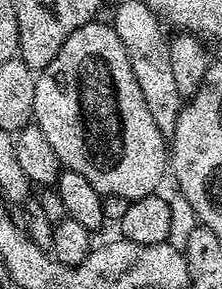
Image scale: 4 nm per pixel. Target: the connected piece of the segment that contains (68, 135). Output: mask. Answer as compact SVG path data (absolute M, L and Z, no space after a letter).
M93 22L76 29L52 63L37 72L34 83L33 122L44 129L65 170L81 173L103 197L115 195L127 201L153 195L163 186L168 139L152 122L113 26Z

